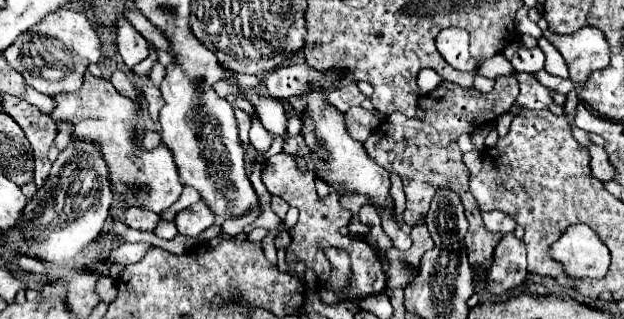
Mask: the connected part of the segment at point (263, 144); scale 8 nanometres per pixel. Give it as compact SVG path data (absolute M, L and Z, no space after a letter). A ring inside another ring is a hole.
M257 116L253 118L253 126L251 126L251 130L249 130L249 138L251 138L253 148L255 148L255 150L261 150L261 152L269 150L271 144L273 144L273 136L261 126L261 122L259 122Z

